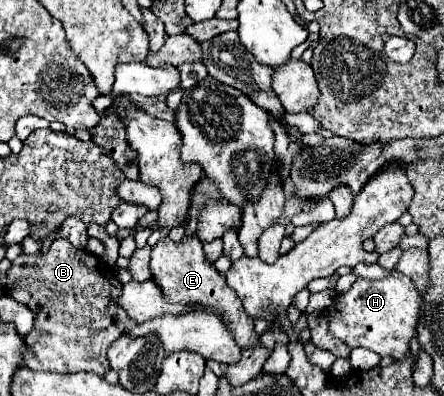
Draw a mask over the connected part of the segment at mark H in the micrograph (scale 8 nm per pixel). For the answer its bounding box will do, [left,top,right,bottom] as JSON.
[326,269,424,361]

